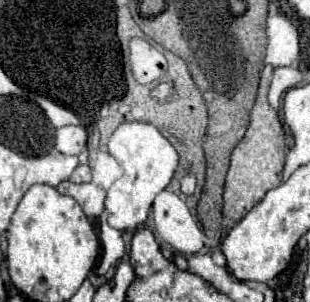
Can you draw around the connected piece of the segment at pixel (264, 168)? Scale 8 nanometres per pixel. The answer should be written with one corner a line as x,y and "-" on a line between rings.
264,66
262,78
260,78
260,88
258,88
258,98
256,104
250,112
250,126
246,130
246,136
238,142
230,156
230,168
226,174
226,184
224,184
224,214
240,220
262,196
270,190
276,188
282,180
282,168
284,168
284,130
278,118
278,112
270,108
266,100
266,92
270,86
270,76
272,68

